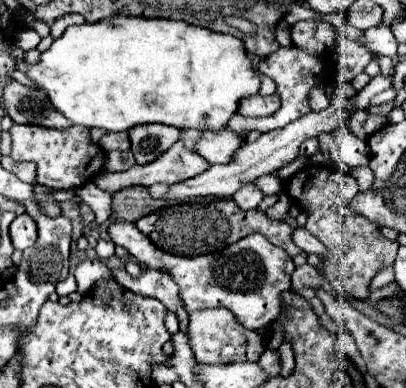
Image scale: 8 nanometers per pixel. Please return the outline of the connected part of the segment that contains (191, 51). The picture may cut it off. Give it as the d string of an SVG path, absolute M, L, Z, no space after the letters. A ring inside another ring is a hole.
M113 16L113 18L105 18L101 22L95 24L83 24L69 26L61 38L57 38L43 54L41 60L37 64L29 64L29 62L21 62L19 70L31 78L51 100L51 104L55 106L55 110L63 112L63 116L67 120L71 120L73 124L85 126L85 128L105 128L107 132L123 132L129 130L137 124L149 124L149 122L159 122L159 124L169 124L175 128L199 128L199 130L209 130L209 132L219 132L225 122L237 112L237 104L241 98L257 94L259 90L259 78L255 76L251 62L247 58L247 52L243 48L243 42L237 40L231 34L219 34L219 32L211 32L207 28L199 28L187 22L179 22L179 20L151 20L151 18L141 18L141 16Z

